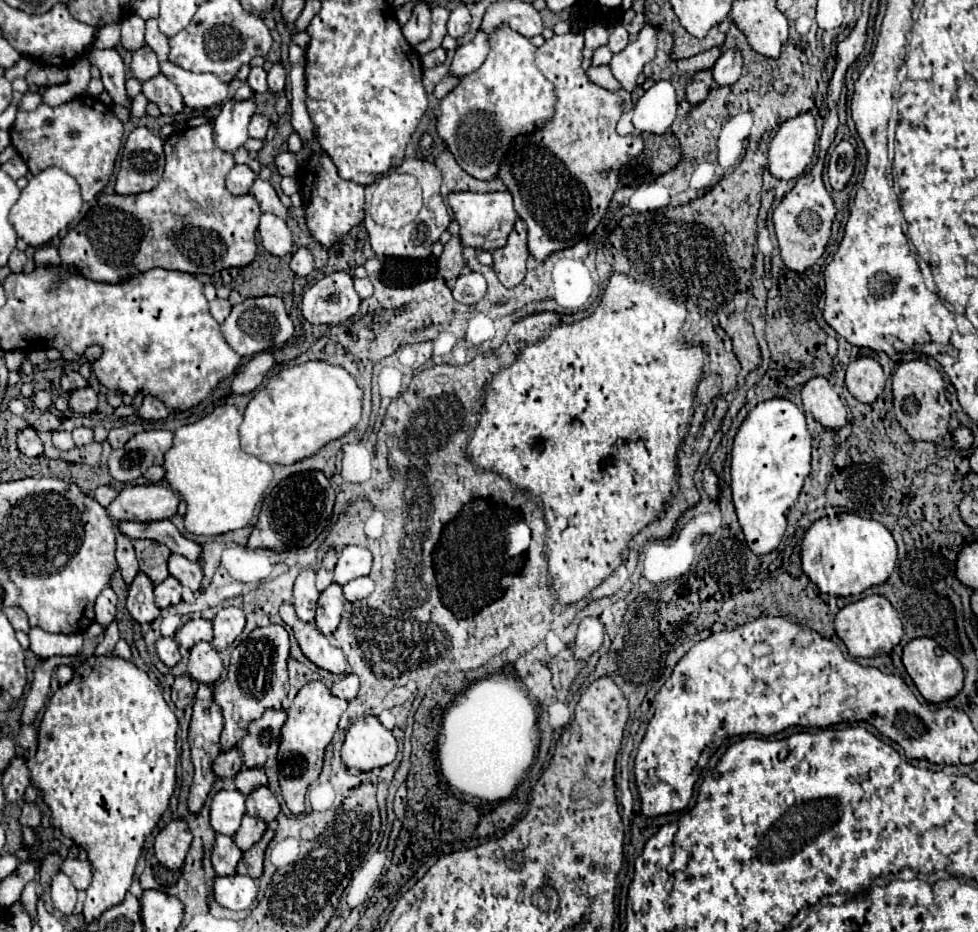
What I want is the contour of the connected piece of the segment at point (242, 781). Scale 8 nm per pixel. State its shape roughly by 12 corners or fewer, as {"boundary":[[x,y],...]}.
{"boundary":[[262,766],[242,768],[234,784],[244,796],[268,784]]}

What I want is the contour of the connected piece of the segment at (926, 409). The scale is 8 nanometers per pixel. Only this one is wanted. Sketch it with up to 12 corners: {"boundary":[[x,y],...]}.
{"boundary":[[924,360],[892,376],[896,418],[914,440],[950,426],[946,382]]}

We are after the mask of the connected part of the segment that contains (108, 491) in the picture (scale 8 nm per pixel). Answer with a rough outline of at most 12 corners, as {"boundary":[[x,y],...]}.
{"boundary":[[100,486],[94,492],[104,508],[108,508],[118,492],[110,486]]}

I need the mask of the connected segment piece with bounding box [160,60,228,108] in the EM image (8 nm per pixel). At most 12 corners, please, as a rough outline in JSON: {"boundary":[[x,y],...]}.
{"boundary":[[172,64],[160,72],[174,82],[188,108],[208,108],[228,98],[228,84]]}

